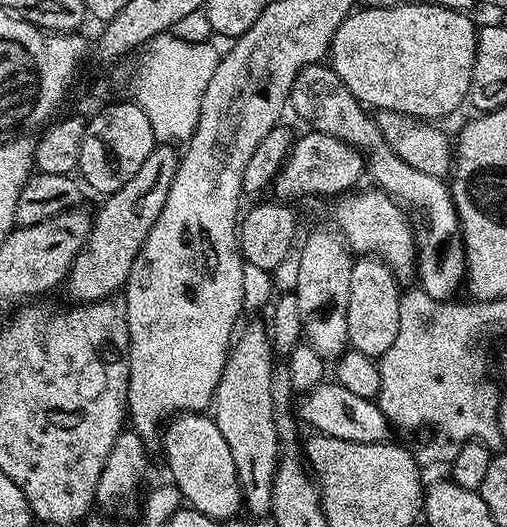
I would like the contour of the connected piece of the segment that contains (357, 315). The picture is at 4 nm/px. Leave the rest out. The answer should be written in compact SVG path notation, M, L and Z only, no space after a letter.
M358 257L352 269L352 289L348 293L348 337L347 344L353 350L364 353L368 358L377 360L388 349L392 349L392 341L396 341L396 333L400 333L400 313L402 312L403 292L398 291L400 281L394 276L394 270L377 257Z

